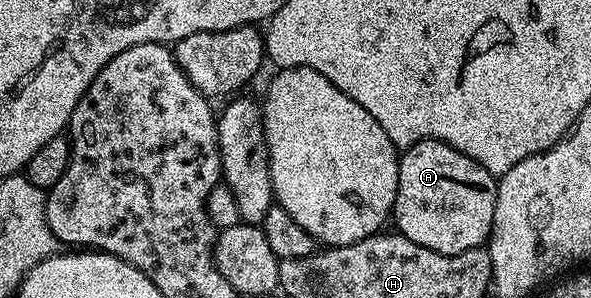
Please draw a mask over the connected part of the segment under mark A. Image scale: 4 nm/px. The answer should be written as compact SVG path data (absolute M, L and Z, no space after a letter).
M428 137L404 150L399 157L399 187L391 221L396 232L403 234L411 243L427 247L439 255L463 255L463 251L482 248L489 240L489 232L495 219L495 199L498 178L487 172L475 159L455 151L445 141Z

